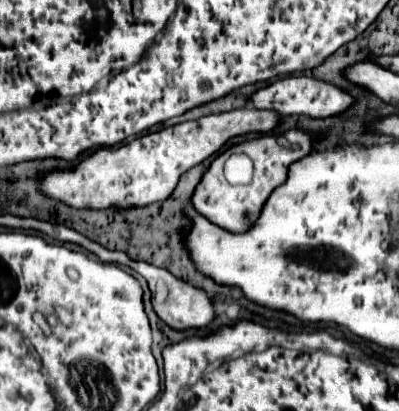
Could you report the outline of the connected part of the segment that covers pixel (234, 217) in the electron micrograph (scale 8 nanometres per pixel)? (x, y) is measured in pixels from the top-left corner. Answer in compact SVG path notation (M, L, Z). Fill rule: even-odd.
M286 129L282 133L266 133L260 135L256 139L238 143L234 147L230 147L228 151L220 153L208 167L208 171L202 175L202 181L198 183L198 187L192 193L192 205L194 209L204 215L206 219L210 219L214 225L220 225L228 231L244 231L246 227L250 227L250 223L260 215L262 205L266 203L268 195L280 187L286 181L286 173L288 173L288 165L310 155L314 141L318 141L322 137L324 131L306 131L306 129ZM232 153L244 153L252 159L254 163L254 179L250 185L230 185L222 173L226 159Z

